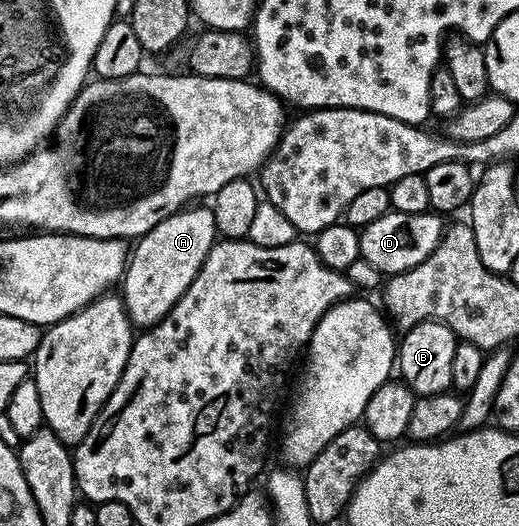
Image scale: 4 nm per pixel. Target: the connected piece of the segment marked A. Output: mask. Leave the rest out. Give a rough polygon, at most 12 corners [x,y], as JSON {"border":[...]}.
{"border":[[214,209],[169,215],[121,279],[136,327],[181,300],[217,241]]}

